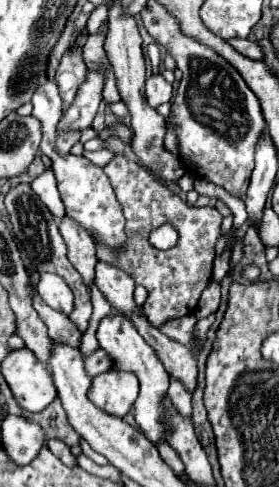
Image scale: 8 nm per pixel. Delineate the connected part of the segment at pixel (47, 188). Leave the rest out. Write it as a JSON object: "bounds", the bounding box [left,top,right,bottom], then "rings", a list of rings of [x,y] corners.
{"bounds":[32,169,64,217],"rings":[[[48,169],[44,171],[42,175],[38,175],[34,181],[32,181],[32,189],[34,193],[42,199],[42,203],[50,209],[50,213],[54,217],[62,217],[64,215],[64,207],[62,207],[62,199],[58,195],[58,187],[56,187],[56,177],[54,177],[54,171]]]}

